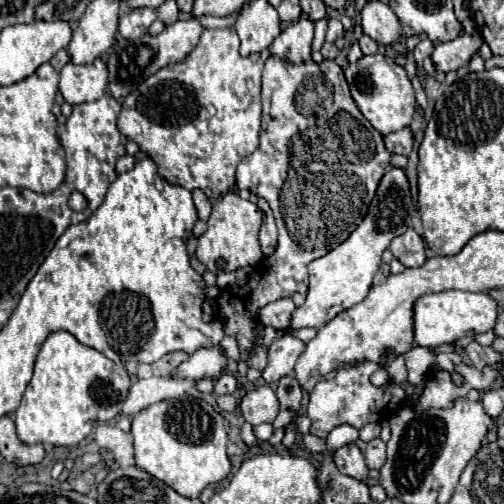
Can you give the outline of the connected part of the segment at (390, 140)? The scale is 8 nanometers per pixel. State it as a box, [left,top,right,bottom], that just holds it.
[385,127,413,155]

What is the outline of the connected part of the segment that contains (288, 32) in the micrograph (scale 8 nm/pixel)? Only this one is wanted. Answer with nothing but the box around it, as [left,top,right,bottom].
[271,15,313,63]

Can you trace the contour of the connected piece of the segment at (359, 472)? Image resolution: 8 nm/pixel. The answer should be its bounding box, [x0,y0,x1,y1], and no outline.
[333,443,369,481]

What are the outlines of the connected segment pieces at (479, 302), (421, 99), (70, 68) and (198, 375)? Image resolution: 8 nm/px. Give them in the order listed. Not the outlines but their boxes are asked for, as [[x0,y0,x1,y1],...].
[[415,291,499,349],[412,77,428,110],[59,59,107,105],[177,347,227,381]]

